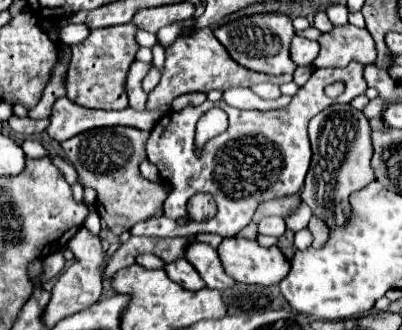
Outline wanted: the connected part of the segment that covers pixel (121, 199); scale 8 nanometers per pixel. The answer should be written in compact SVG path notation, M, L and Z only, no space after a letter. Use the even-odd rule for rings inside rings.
M105 127L79 133L61 143L69 163L83 177L83 185L97 191L97 211L115 235L129 231L135 223L153 215L161 215L163 203L169 195L163 181L147 181L139 173L139 163L145 159L147 131L133 127Z

